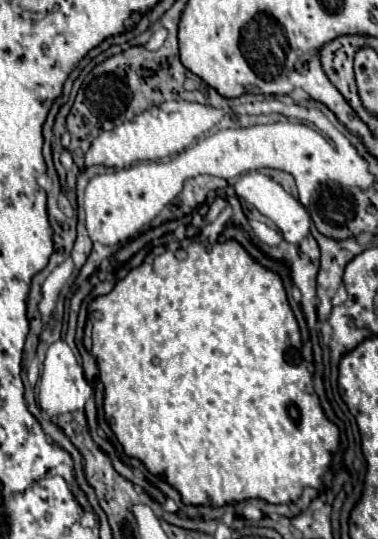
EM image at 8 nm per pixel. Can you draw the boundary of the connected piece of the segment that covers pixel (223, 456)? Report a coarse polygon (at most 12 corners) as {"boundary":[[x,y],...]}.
{"boundary":[[236,242],[88,306],[104,416],[184,504],[296,502],[338,450]]}

